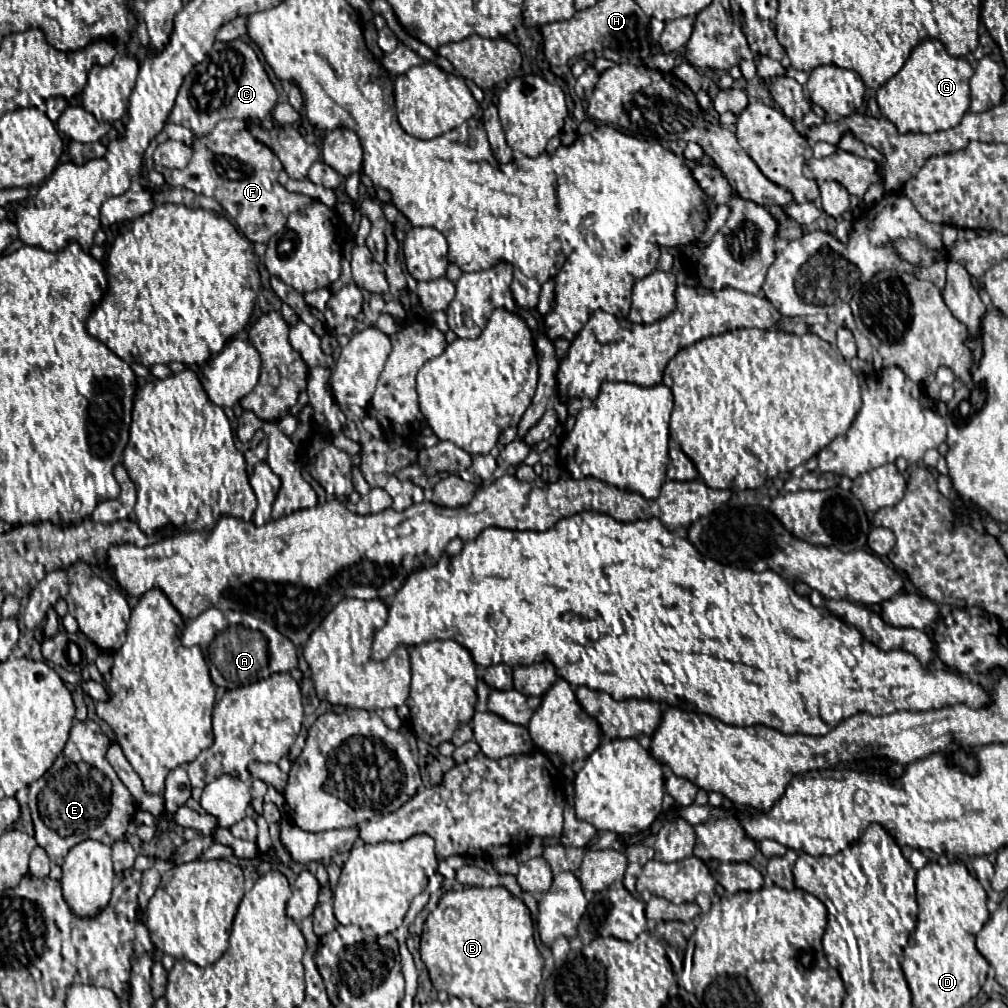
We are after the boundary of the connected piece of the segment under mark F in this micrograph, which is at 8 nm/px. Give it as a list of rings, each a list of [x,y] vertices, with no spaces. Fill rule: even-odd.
[[[222,120],[214,132],[206,136],[206,152],[194,152],[190,164],[182,170],[164,169],[162,174],[169,186],[183,186],[197,194],[216,196],[230,218],[238,224],[250,242],[268,242],[286,226],[290,212],[302,210],[312,200],[304,194],[288,192],[280,186],[278,174],[282,162],[262,142],[258,142],[244,122]]]

